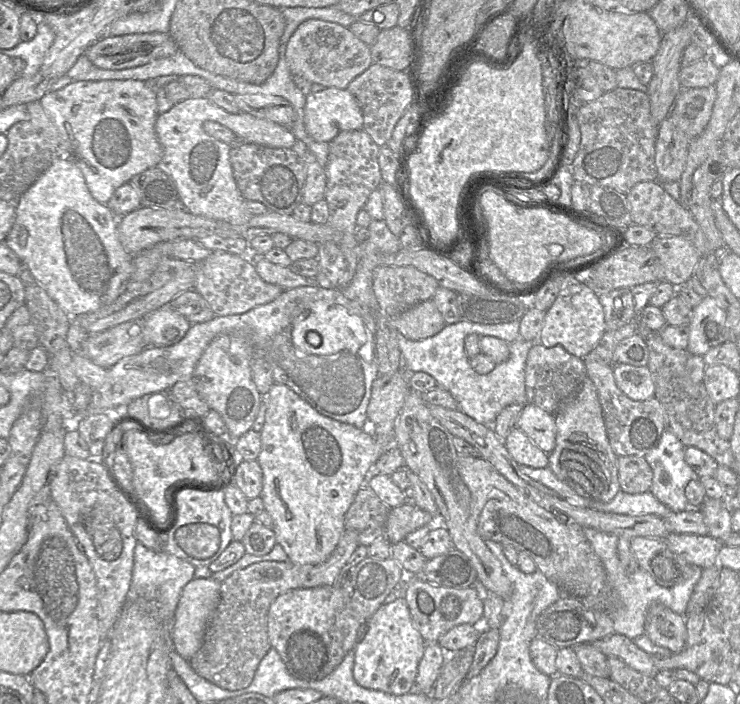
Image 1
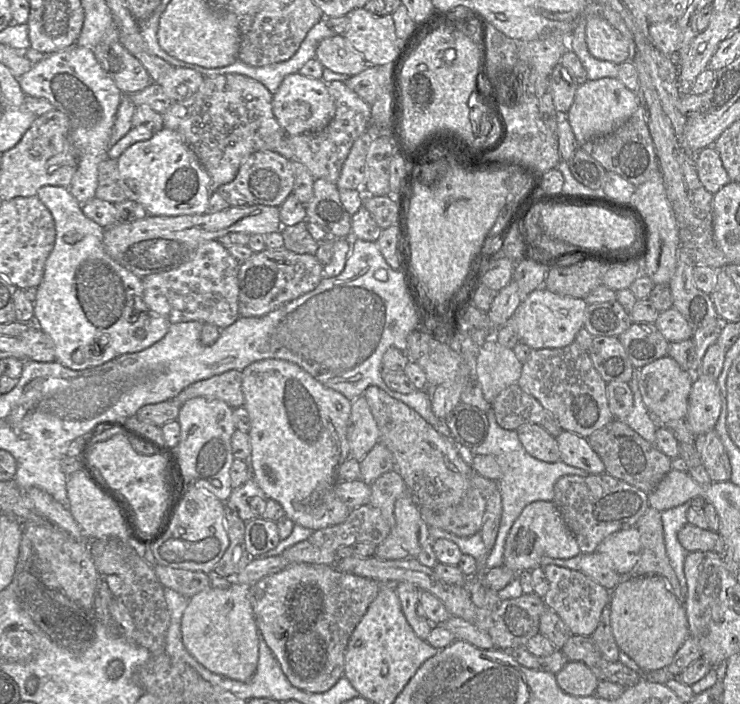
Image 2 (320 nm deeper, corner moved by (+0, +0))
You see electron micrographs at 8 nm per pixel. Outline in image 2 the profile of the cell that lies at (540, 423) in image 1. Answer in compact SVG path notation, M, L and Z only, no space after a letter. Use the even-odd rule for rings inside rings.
M563 430L556 438L560 461L585 470L590 475L605 473L605 465L591 448L587 438Z

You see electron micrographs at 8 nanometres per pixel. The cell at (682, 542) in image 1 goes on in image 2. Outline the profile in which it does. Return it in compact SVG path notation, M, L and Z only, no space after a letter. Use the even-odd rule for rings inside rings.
M631 527L610 534L597 546L595 552L607 555L613 569L622 577L628 576L640 558L641 541L637 528Z

